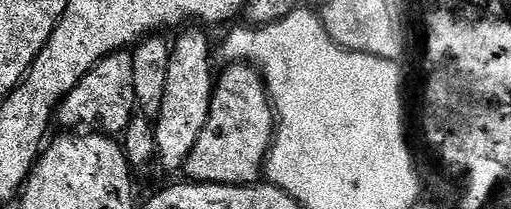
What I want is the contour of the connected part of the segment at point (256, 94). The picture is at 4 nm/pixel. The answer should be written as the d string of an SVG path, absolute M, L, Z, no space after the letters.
M230 63L226 70L217 74L214 83L214 94L210 104L208 123L200 131L200 139L188 155L184 166L189 180L208 185L252 185L263 176L266 154L274 143L276 132L276 114L266 88L265 80L257 68L250 63Z

